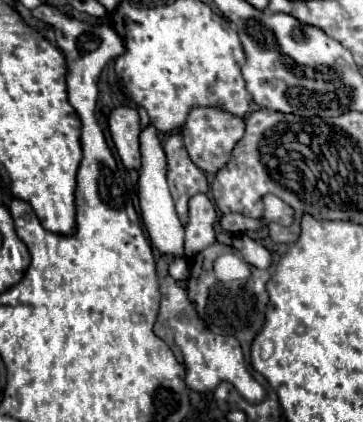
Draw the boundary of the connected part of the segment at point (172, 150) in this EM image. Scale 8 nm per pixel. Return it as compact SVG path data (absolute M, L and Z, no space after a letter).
M180 133L168 135L164 149L168 155L168 165L170 165L170 191L176 201L178 217L180 217L182 225L186 225L188 197L182 197L182 193L208 193L208 181L206 181L206 175L202 173L202 169L198 169L190 161L190 155L186 153Z

